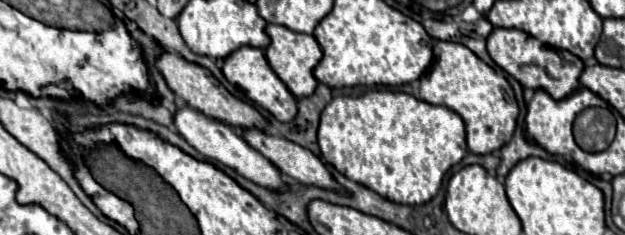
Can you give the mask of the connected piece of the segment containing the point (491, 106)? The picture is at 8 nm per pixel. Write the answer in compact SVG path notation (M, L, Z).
M438 40L432 52L434 60L430 72L424 72L420 78L420 98L430 104L446 106L462 116L470 152L492 154L500 150L512 138L518 118L518 104L508 80L462 44Z

